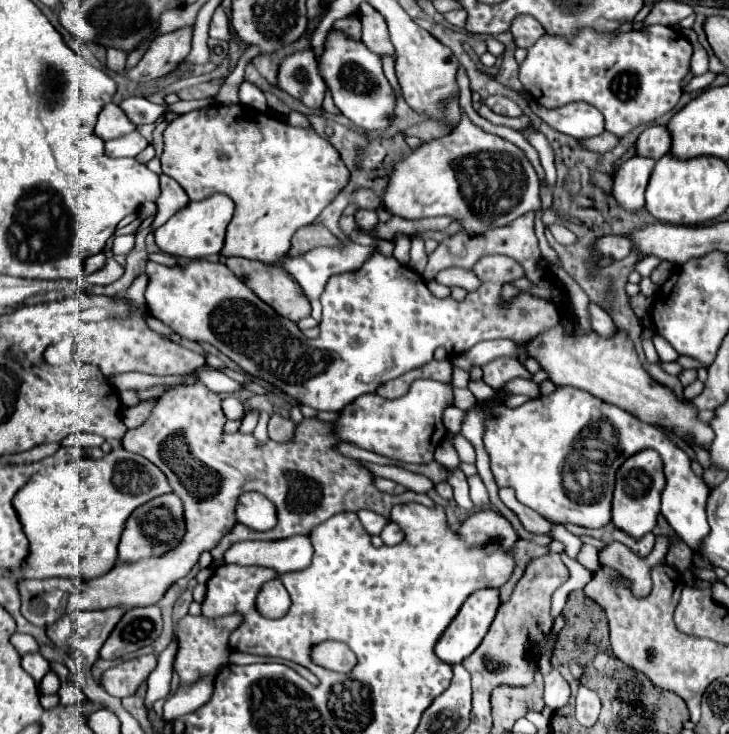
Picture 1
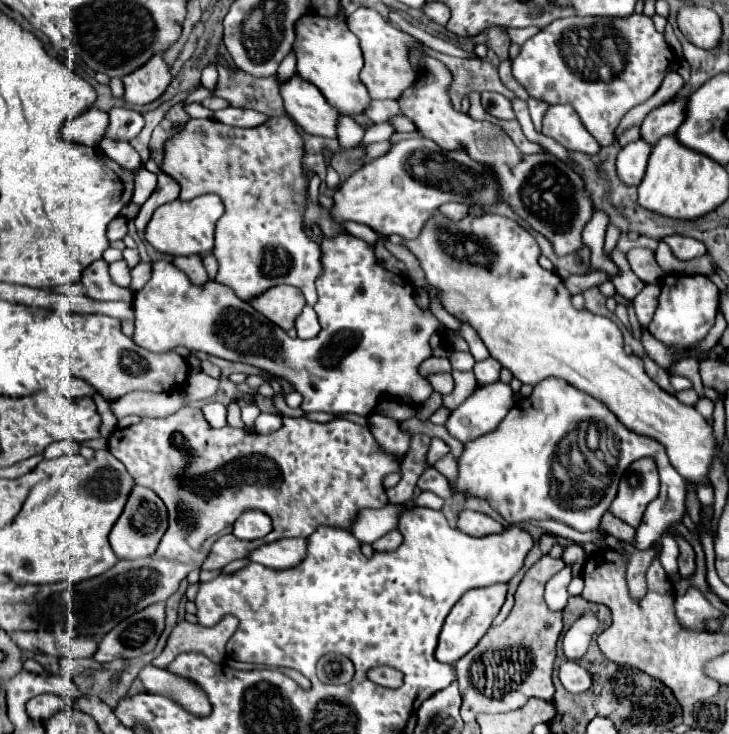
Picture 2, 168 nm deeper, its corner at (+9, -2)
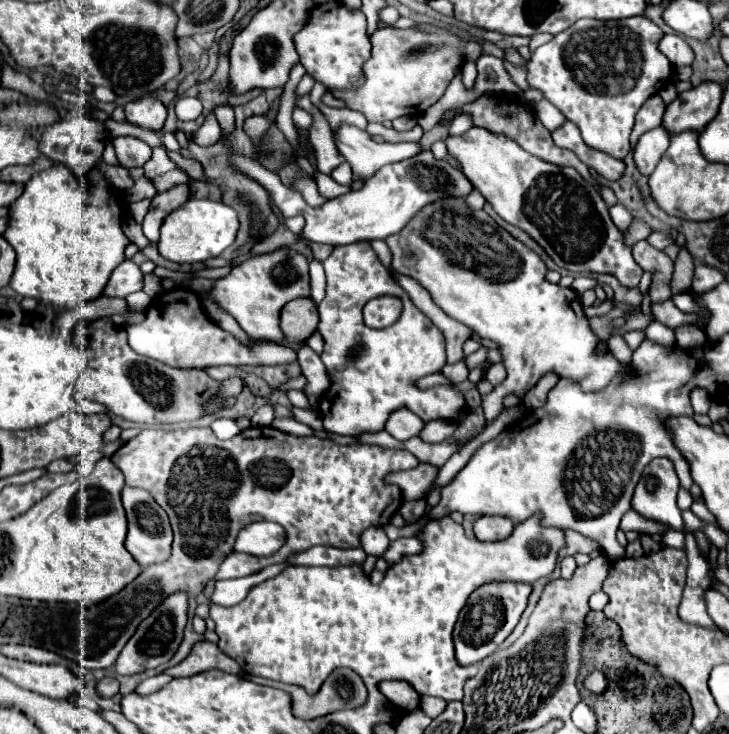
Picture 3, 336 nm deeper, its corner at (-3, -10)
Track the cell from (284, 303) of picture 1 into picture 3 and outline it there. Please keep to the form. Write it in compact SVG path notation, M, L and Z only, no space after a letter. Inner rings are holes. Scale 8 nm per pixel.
M296 298L288 302L280 316L280 328L286 342L306 342L318 328L318 308L312 298Z

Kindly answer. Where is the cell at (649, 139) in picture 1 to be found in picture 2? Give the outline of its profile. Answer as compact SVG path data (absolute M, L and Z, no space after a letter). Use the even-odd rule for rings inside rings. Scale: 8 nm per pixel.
M674 98L664 106L652 110L640 126L640 136L648 144L656 144L664 136L672 136L684 120L686 98Z

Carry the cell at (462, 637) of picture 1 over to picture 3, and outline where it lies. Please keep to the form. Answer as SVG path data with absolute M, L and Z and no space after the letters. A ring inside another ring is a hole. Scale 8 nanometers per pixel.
M492 582L476 588L472 596L468 596L466 606L460 610L458 622L454 626L454 646L456 646L456 660L466 664L476 664L498 650L498 646L510 636L514 626L518 624L522 612L526 610L528 596L532 586L516 584L516 582Z

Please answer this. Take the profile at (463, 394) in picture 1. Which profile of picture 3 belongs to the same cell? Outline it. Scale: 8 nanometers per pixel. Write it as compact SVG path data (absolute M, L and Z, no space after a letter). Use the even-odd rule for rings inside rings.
M442 420L442 422L428 422L422 430L420 430L420 438L424 440L424 442L442 442L444 438L448 438L448 436L452 436L452 432L456 430L456 424L454 422L446 422L446 420Z

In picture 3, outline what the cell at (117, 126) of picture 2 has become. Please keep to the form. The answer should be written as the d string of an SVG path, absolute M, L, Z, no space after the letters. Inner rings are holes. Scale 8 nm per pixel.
M132 136L114 138L112 144L116 150L118 164L124 168L142 168L152 156L152 148L146 142Z

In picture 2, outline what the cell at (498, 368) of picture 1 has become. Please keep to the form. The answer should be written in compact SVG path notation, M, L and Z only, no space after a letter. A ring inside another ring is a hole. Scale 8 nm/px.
M486 358L482 362L476 362L474 368L472 368L472 372L474 372L478 384L484 386L484 384L492 384L492 382L500 380L500 368L502 366L494 358Z

